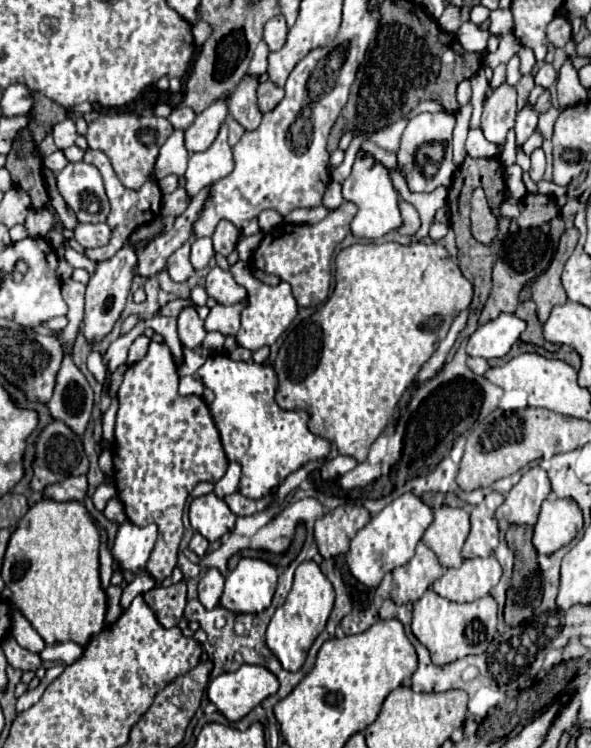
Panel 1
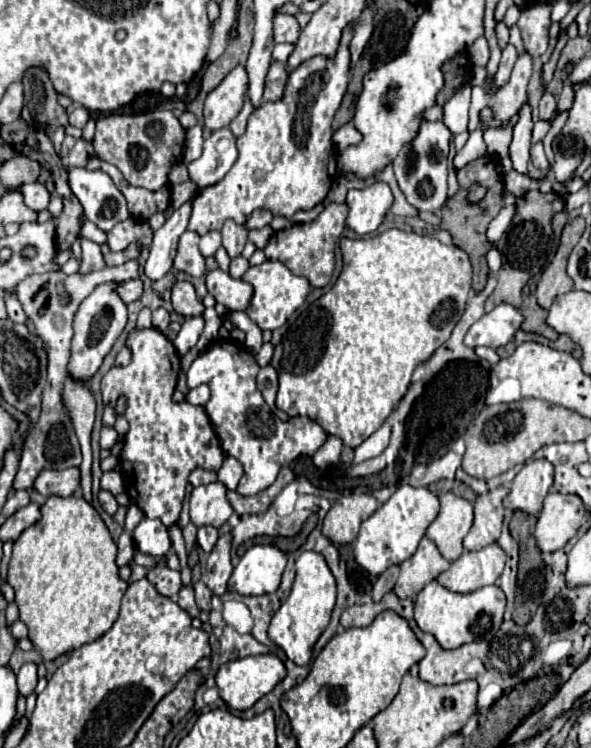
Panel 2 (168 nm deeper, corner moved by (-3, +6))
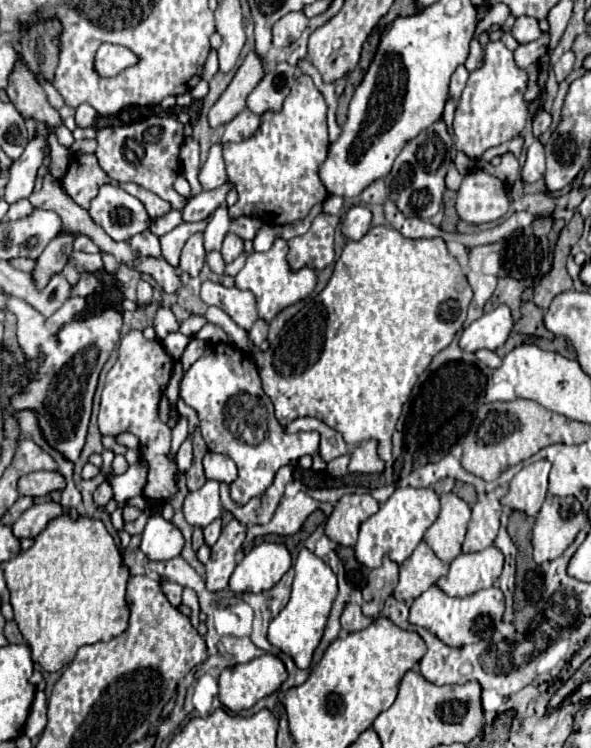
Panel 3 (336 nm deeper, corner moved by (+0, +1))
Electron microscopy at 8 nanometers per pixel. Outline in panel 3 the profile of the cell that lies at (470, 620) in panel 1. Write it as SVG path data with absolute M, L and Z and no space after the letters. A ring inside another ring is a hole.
M431 585L425 593L421 593L413 601L409 623L425 627L449 647L463 647L477 641L489 641L495 633L495 627L503 619L503 611L505 611L505 597L497 587L489 587L461 599L461 597L449 597L437 585Z

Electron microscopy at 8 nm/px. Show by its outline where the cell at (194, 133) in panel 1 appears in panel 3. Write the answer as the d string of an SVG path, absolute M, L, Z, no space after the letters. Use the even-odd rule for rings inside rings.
M251 51L245 61L241 63L241 67L237 69L233 81L229 83L229 87L221 93L221 97L217 99L217 103L209 109L209 125L211 127L219 127L229 123L235 115L239 115L239 111L245 109L245 101L249 97L249 93L257 87L257 83L261 81L265 69L261 59L255 55L255 51Z

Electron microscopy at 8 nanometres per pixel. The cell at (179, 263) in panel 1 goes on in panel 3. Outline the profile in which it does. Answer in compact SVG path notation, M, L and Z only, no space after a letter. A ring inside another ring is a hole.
M195 233L189 237L189 241L185 243L183 251L181 251L181 261L179 261L179 269L189 273L191 277L197 277L201 267L205 265L205 249L203 249L203 235Z

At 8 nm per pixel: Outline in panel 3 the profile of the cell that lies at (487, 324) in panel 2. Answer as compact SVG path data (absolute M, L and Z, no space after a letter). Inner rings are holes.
M499 305L497 309L485 313L481 319L473 321L463 331L459 339L459 347L463 347L463 351L469 351L469 353L475 353L479 349L495 351L507 341L511 329L513 329L511 311L509 307Z

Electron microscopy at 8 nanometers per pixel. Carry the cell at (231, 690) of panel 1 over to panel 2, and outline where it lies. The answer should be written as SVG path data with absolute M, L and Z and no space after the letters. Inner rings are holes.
M260 654L260 656L246 656L240 660L232 660L232 662L222 664L216 674L216 686L220 690L220 698L230 708L248 710L284 678L286 678L284 662L276 654Z

